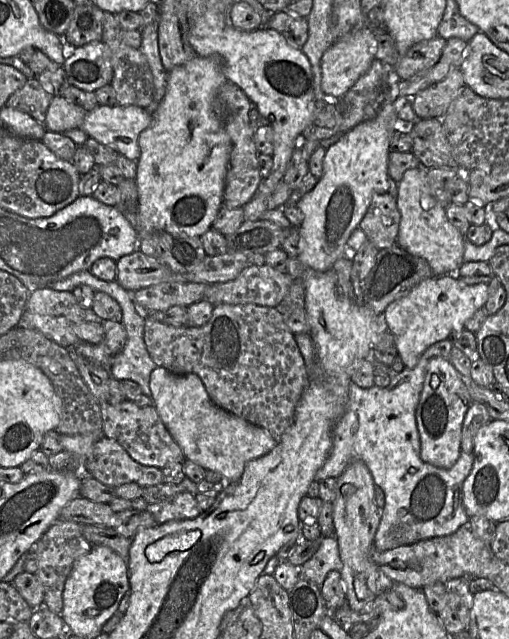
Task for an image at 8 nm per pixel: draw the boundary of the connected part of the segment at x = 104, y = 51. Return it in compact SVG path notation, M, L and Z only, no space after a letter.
M102 41L76 47L62 67L70 86L84 92L95 92L110 84L113 78L110 51Z

